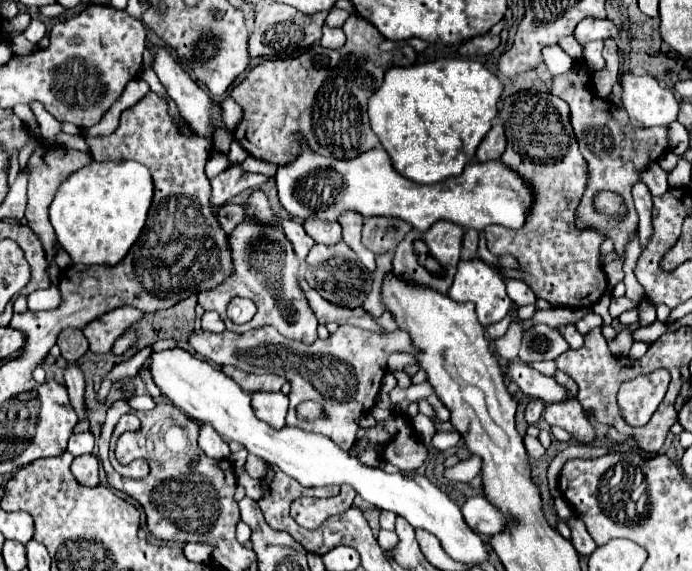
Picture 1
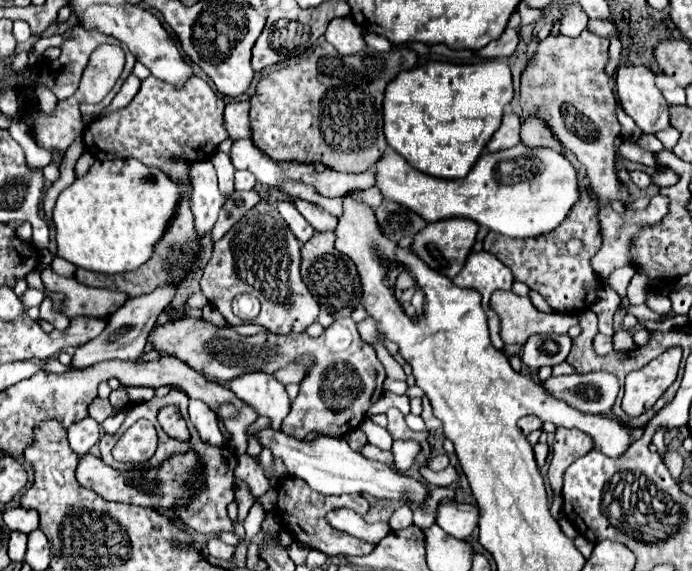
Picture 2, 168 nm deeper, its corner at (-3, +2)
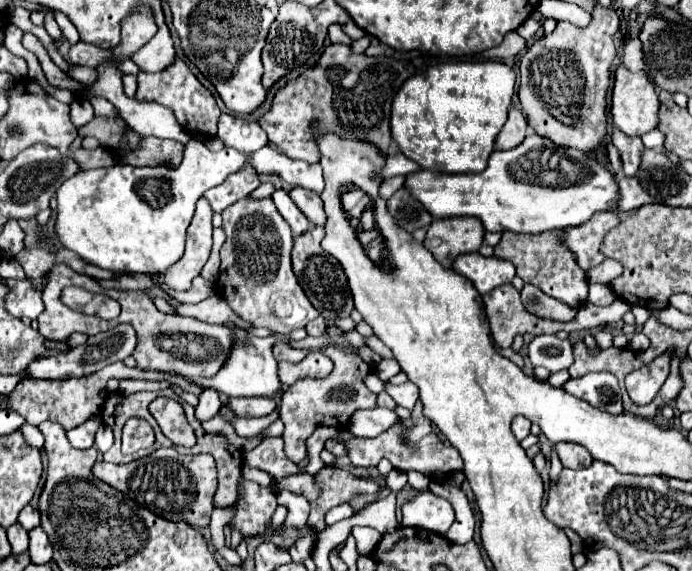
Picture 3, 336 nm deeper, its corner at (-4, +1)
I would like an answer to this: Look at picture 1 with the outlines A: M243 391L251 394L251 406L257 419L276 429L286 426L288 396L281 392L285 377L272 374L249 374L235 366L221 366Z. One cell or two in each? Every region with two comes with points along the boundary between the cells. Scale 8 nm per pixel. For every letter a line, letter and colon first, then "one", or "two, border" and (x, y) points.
A: two, border (280, 391), (258, 390), (251, 394)

